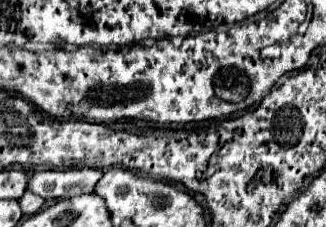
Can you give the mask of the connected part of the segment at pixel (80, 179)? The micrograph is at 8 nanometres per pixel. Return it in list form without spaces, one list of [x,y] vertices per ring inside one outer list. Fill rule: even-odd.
[[[71,168],[71,170],[47,170],[31,176],[27,190],[39,194],[45,200],[71,198],[75,194],[93,192],[93,186],[101,178],[97,168]]]

